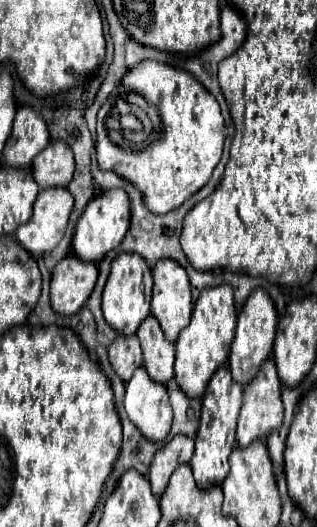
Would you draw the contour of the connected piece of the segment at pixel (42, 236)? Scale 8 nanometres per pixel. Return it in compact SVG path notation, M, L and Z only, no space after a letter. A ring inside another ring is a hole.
M67 188L39 190L33 204L33 216L27 224L17 228L17 240L33 254L51 252L63 238L69 214L73 208L73 196Z

